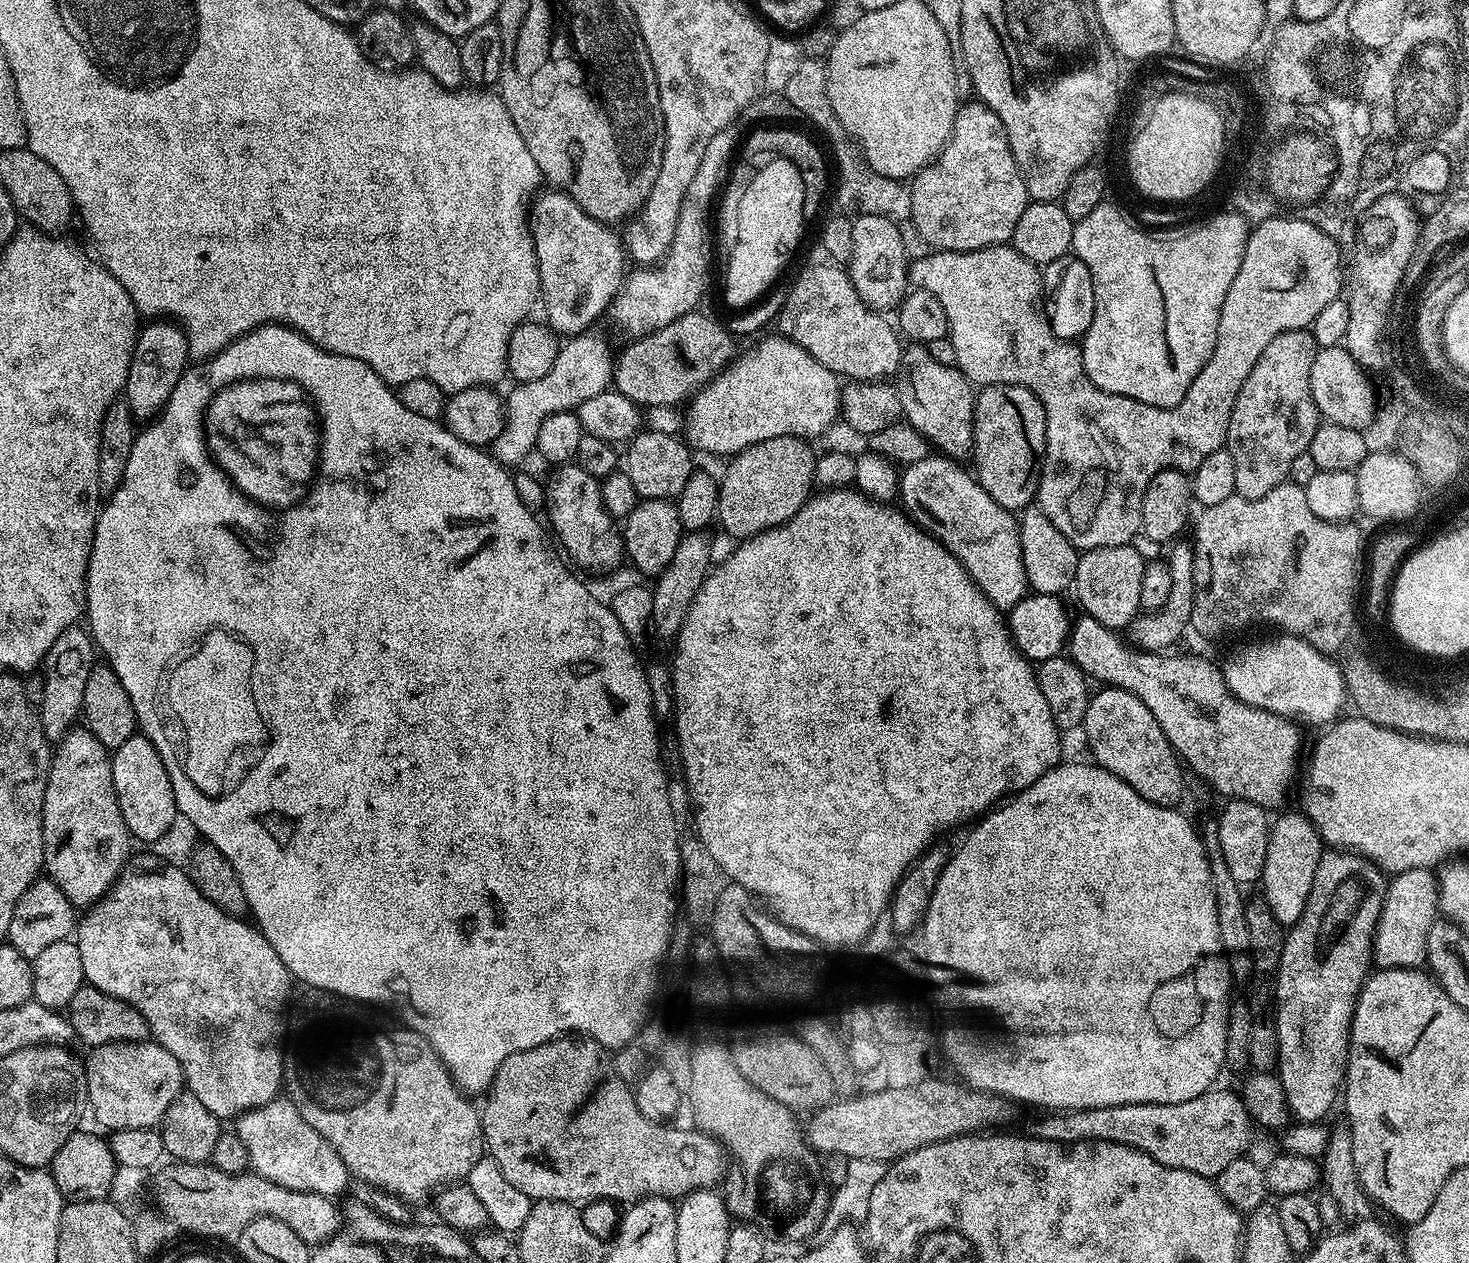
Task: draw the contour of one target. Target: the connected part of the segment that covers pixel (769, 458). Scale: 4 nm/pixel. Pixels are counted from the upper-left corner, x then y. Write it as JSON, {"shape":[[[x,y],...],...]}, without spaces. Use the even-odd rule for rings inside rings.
{"shape":[[[780,435],[755,443],[729,459],[719,481],[717,521],[737,541],[779,528],[807,504],[815,479],[816,452],[799,436]]]}

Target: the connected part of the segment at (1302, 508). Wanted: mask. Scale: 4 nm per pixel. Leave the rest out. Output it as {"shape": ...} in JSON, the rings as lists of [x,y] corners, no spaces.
{"shape":[[[1291,482],[1279,484],[1270,494],[1257,500],[1231,496],[1226,502],[1204,508],[1201,513],[1194,520],[1196,540],[1192,553],[1196,597],[1191,631],[1220,636],[1247,624],[1277,624],[1280,627],[1277,629],[1302,637],[1325,654],[1340,644],[1345,632],[1350,631],[1352,585],[1360,588],[1362,584],[1362,553],[1366,540],[1364,544],[1361,529],[1355,523],[1332,523],[1318,518],[1306,502],[1304,489]]]}

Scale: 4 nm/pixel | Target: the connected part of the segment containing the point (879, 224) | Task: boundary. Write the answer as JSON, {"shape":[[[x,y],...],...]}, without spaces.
{"shape":[[[866,214],[852,220],[854,230],[854,254],[846,265],[846,271],[852,278],[852,285],[870,308],[885,310],[899,305],[909,287],[910,255],[904,249],[904,236],[895,219],[890,216]]]}

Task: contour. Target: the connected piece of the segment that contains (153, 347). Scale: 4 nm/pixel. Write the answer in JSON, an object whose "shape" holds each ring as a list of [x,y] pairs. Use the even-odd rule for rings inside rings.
{"shape":[[[156,318],[139,329],[128,377],[124,383],[123,399],[128,401],[132,415],[137,421],[148,422],[163,412],[174,386],[184,376],[190,364],[188,334],[179,323],[168,318]]]}

